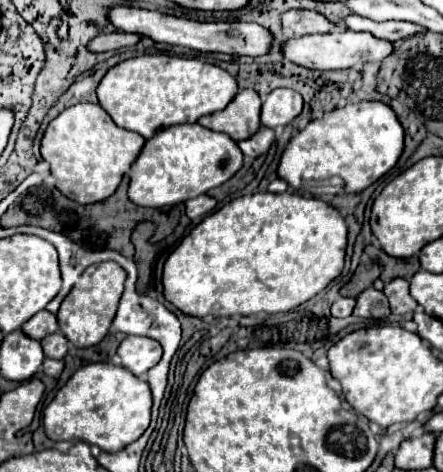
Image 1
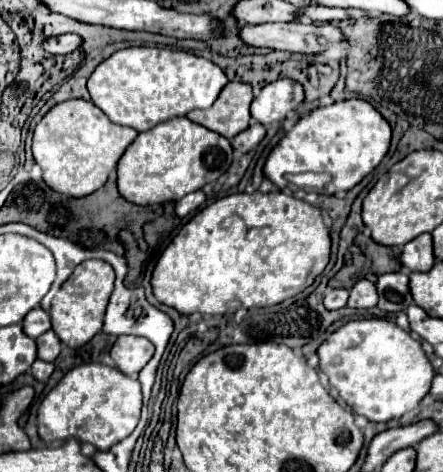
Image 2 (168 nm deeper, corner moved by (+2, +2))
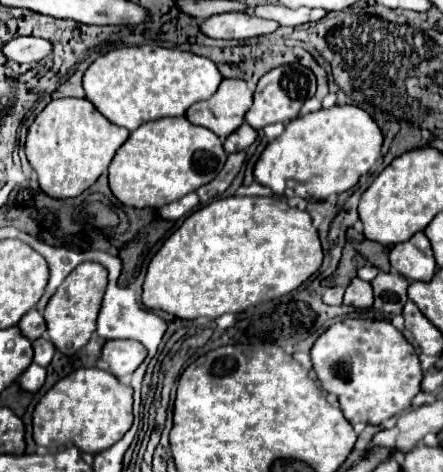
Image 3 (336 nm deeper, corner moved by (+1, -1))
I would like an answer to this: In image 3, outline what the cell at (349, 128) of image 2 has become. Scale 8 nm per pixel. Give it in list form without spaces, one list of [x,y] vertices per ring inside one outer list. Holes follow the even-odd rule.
[[[333,106],[329,110],[319,110],[319,112],[311,112],[307,116],[299,116],[295,120],[291,120],[285,128],[285,132],[275,138],[273,142],[267,144],[267,148],[263,150],[261,158],[255,164],[255,180],[267,188],[273,190],[275,196],[287,196],[289,188],[287,188],[287,180],[293,178],[297,182],[301,182],[299,190],[295,188],[293,194],[295,196],[303,196],[307,200],[317,198],[317,200],[325,200],[331,194],[341,194],[347,192],[349,188],[353,188],[359,178],[363,174],[367,174],[371,170],[371,166],[377,162],[377,158],[381,156],[381,148],[383,148],[383,134],[379,130],[379,126],[375,124],[375,120],[361,108],[357,106]]]

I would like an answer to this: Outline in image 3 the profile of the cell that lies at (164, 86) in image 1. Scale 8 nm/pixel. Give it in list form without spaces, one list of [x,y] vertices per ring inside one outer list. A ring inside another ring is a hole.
[[[127,46],[109,50],[107,54],[99,56],[83,76],[83,88],[87,98],[95,104],[95,108],[113,124],[123,126],[127,130],[137,130],[141,124],[167,118],[167,116],[183,116],[195,102],[207,100],[217,92],[223,76],[217,66],[203,56],[183,52],[177,48],[161,48],[161,46]]]

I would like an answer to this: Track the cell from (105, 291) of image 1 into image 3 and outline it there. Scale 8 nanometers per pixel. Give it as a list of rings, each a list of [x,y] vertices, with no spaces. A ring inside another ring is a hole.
[[[85,262],[85,264],[79,264],[61,284],[61,288],[57,288],[57,292],[51,296],[45,308],[45,320],[47,320],[49,340],[55,344],[59,352],[75,354],[89,342],[91,334],[95,332],[97,314],[101,308],[105,288],[107,288],[105,266],[97,262]]]

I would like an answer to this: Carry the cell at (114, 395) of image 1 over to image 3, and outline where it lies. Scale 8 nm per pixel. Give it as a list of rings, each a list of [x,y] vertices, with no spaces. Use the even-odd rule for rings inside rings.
[[[79,368],[61,378],[41,396],[33,410],[33,438],[37,446],[51,448],[75,444],[79,450],[97,454],[111,448],[133,424],[133,388],[121,384],[111,372],[99,368]]]

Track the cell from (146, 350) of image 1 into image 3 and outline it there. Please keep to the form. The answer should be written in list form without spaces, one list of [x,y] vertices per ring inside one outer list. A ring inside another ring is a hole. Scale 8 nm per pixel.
[[[109,340],[105,342],[101,354],[101,358],[109,364],[111,372],[117,378],[133,374],[137,366],[145,360],[145,356],[145,346],[137,344],[135,340]]]

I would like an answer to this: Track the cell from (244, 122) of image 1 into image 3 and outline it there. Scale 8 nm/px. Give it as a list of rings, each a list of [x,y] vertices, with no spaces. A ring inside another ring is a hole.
[[[223,80],[219,90],[209,100],[193,104],[185,118],[191,124],[209,128],[221,140],[225,140],[241,126],[241,122],[245,122],[251,102],[253,92],[247,88],[245,80]]]

